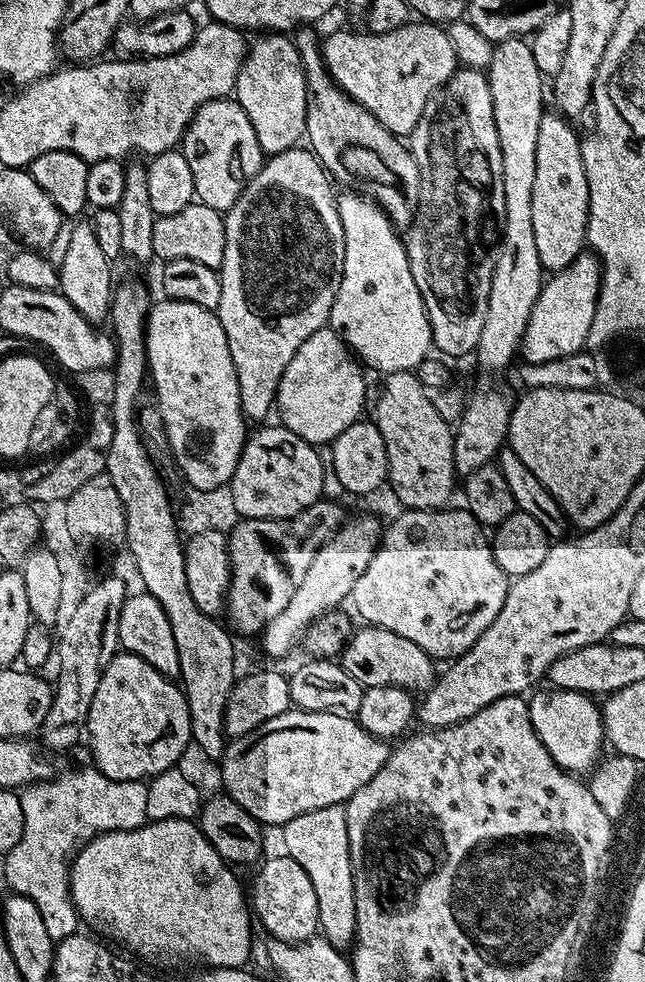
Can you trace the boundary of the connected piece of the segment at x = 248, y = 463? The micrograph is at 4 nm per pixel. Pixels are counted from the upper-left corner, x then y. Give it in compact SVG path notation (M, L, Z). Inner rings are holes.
M260 426L256 433L249 435L244 441L244 449L238 458L238 466L234 470L230 481L230 487L234 496L234 504L241 517L249 520L285 520L291 516L297 516L302 510L309 508L315 500L321 499L325 495L326 485L323 482L323 466L318 460L317 449L313 445L307 444L302 438L298 438L298 434L294 434L290 429L283 426L275 426L276 428L264 428L268 426Z

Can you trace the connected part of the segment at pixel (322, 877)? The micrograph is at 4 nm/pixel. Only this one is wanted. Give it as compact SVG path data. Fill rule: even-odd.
M341 805L326 806L322 810L310 810L306 814L298 814L298 818L294 818L290 823L283 825L284 832L284 848L283 851L290 858L294 858L294 862L298 862L298 866L302 866L302 870L306 870L306 874L310 878L310 883L314 885L314 894L318 898L318 918L320 919L319 931L322 933L325 940L330 942L330 946L341 950L351 949L356 939L356 915L354 914L354 878L352 877L352 863L350 862L350 842L346 834L346 814Z

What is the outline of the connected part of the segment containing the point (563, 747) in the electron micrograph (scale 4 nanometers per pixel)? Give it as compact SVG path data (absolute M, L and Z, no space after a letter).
M547 690L528 700L530 722L550 758L559 768L573 774L591 773L601 759L600 747L605 747L602 708L593 697L577 692Z

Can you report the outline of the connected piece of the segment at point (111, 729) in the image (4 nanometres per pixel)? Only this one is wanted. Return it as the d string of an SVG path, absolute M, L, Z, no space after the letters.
M121 651L106 666L98 694L94 694L94 702L90 702L86 740L92 743L92 752L96 755L95 767L111 780L144 780L157 776L167 768L177 767L180 756L192 743L190 710L183 687L175 679L154 670L150 662L142 662L142 658Z

